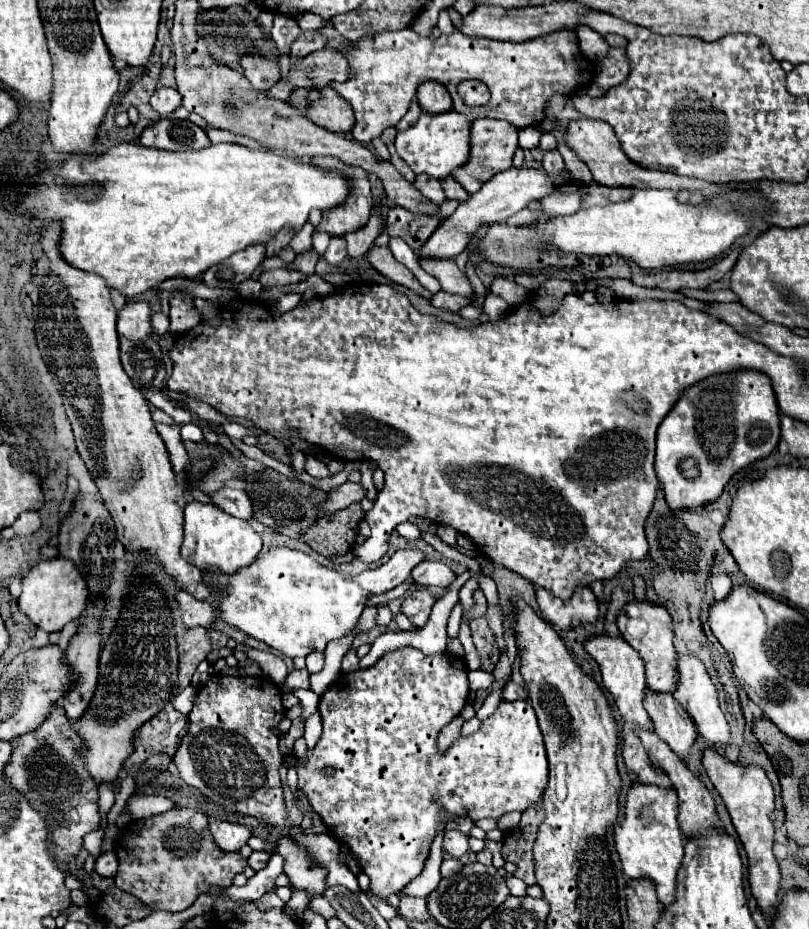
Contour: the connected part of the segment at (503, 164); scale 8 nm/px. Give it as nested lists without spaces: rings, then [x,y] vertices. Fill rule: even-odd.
[[[478,119],[472,123],[470,145],[472,145],[470,161],[462,165],[460,171],[454,171],[452,177],[472,195],[486,181],[490,181],[496,173],[502,173],[512,167],[512,155],[518,149],[518,129],[512,123],[506,123],[500,119]]]

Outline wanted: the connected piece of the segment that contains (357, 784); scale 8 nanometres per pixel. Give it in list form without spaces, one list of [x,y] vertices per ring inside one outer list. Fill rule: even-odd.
[[[402,647],[402,649],[396,649],[392,653],[386,653],[384,657],[378,659],[378,663],[374,667],[368,667],[366,671],[364,669],[358,669],[354,673],[342,673],[334,683],[332,687],[320,697],[320,715],[322,715],[322,725],[324,725],[324,731],[322,731],[322,737],[318,739],[316,747],[312,751],[308,751],[306,759],[304,761],[290,761],[290,755],[282,759],[282,763],[286,767],[294,767],[298,771],[298,789],[306,795],[306,799],[310,801],[312,809],[322,815],[330,835],[334,839],[338,839],[342,845],[348,845],[352,849],[352,853],[360,859],[360,865],[362,865],[362,871],[370,877],[370,889],[372,893],[376,893],[378,897],[388,897],[392,893],[398,893],[400,889],[404,889],[416,875],[420,875],[422,867],[424,867],[424,861],[428,859],[428,853],[430,853],[430,845],[434,841],[434,837],[444,831],[444,825],[446,825],[446,811],[448,813],[454,813],[456,817],[470,817],[470,819],[482,819],[482,817],[492,817],[492,819],[498,819],[502,817],[504,813],[510,813],[510,811],[526,811],[526,807],[534,805],[540,797],[542,797],[542,791],[546,789],[546,783],[548,783],[548,763],[546,763],[546,749],[544,749],[544,741],[542,741],[542,733],[540,733],[540,727],[538,727],[538,721],[536,721],[536,713],[534,709],[530,707],[528,701],[512,701],[512,703],[506,703],[502,701],[498,705],[498,709],[486,719],[482,721],[480,729],[468,737],[460,737],[446,753],[438,753],[438,745],[436,745],[436,739],[438,739],[438,733],[444,725],[448,725],[454,717],[458,717],[458,713],[464,709],[464,703],[466,703],[466,695],[468,695],[468,671],[466,671],[466,663],[460,659],[460,667],[454,659],[454,655],[450,653],[442,653],[442,655],[424,655],[422,651],[414,649],[414,647]],[[324,769],[332,769],[334,773],[332,775],[326,775]],[[432,799],[438,799],[438,803],[434,803]]]

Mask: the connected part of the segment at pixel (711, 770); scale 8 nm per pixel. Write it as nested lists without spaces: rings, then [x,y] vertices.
[[[704,749],[702,751],[702,765],[720,793],[732,823],[738,831],[738,837],[746,849],[748,855],[748,881],[752,887],[752,895],[756,897],[762,911],[770,911],[776,907],[778,901],[778,889],[780,889],[780,869],[778,861],[772,853],[774,843],[774,823],[770,821],[770,811],[774,809],[774,791],[772,783],[766,777],[764,769],[758,765],[740,765],[724,759],[716,749]]]

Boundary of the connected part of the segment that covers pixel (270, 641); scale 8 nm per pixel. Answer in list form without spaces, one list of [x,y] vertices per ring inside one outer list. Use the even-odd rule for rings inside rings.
[[[272,547],[250,567],[244,567],[234,575],[216,569],[206,571],[204,581],[222,595],[218,617],[224,623],[294,659],[324,651],[328,641],[348,635],[364,611],[366,599],[404,583],[410,577],[412,567],[424,561],[424,557],[426,555],[420,549],[404,549],[396,551],[390,561],[378,569],[348,575],[322,567],[306,553],[288,547]]]

